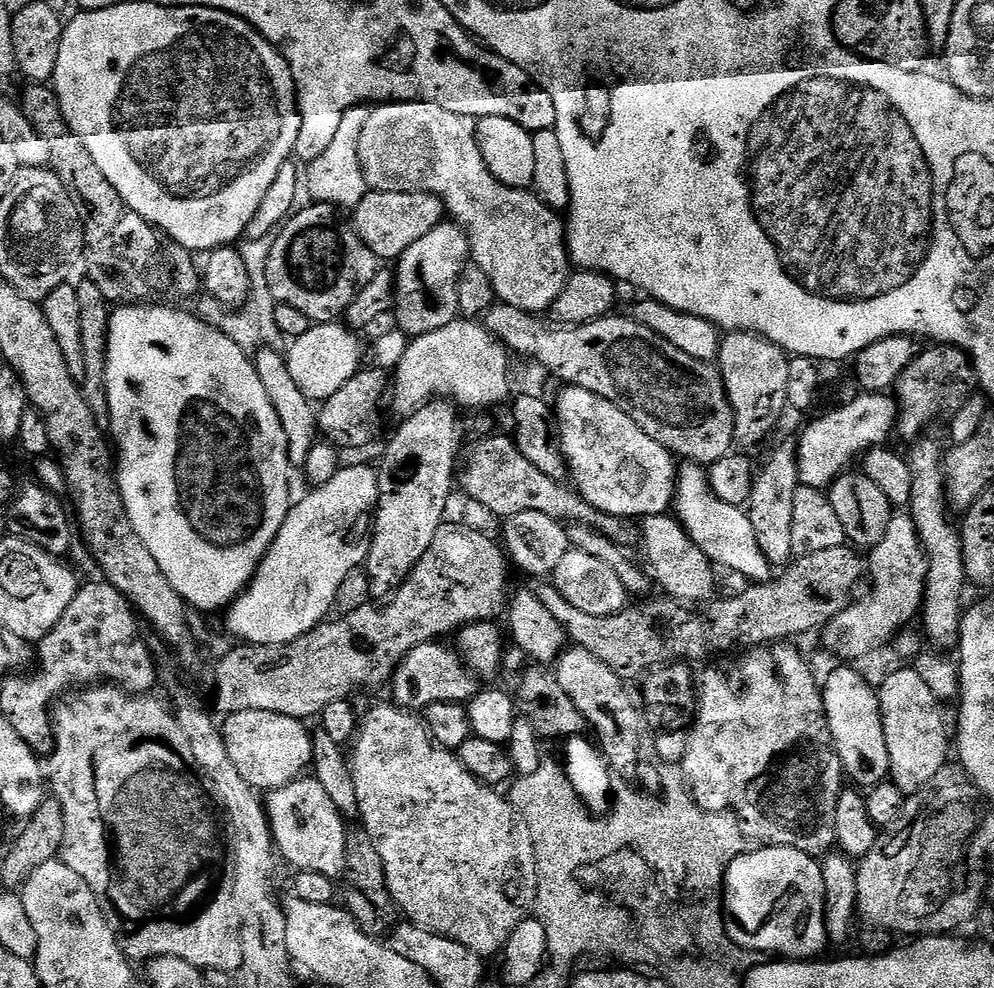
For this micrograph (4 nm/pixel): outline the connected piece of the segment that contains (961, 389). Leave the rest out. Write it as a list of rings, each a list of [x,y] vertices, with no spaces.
[[[951,344],[925,347],[894,389],[894,399],[898,405],[899,435],[904,435],[908,440],[913,439],[912,441],[923,437],[927,428],[932,428],[943,420],[943,424],[951,421],[977,392],[976,367],[972,365],[972,358],[967,352],[954,348]]]

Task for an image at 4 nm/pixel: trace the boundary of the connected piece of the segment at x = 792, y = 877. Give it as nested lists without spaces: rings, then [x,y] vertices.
[[[760,846],[755,850],[747,851],[743,856],[734,859],[730,862],[727,872],[726,883],[726,916],[729,936],[735,943],[752,953],[761,954],[761,952],[769,952],[769,957],[783,958],[788,962],[808,962],[816,956],[824,947],[829,947],[830,941],[828,938],[828,902],[826,900],[826,882],[822,878],[822,870],[820,869],[821,861],[815,856],[808,856],[802,850],[794,850],[793,848],[773,848],[771,846]]]

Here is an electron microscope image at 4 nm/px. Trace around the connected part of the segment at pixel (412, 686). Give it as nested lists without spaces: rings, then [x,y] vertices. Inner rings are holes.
[[[433,642],[422,646],[414,646],[414,650],[410,650],[410,654],[406,654],[404,661],[398,665],[396,675],[390,681],[390,689],[392,688],[393,696],[391,696],[391,699],[399,707],[409,710],[427,710],[431,704],[450,702],[451,704],[467,705],[475,698],[478,691],[477,677],[468,669],[468,665],[461,660],[459,651],[452,646],[447,648],[444,644],[447,643]]]

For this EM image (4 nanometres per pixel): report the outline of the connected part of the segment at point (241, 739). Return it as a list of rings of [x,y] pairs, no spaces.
[[[266,710],[233,712],[223,721],[222,731],[230,762],[250,787],[267,794],[301,779],[313,767],[312,732],[303,720],[286,718],[286,714],[270,714]]]

